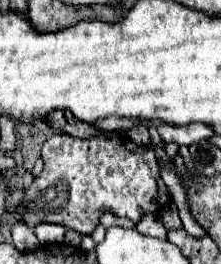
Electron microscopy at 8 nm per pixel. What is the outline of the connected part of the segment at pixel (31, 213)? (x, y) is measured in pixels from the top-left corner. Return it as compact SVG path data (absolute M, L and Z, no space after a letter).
M54 135L42 145L42 159L42 173L32 181L30 189L24 191L22 205L16 209L16 219L28 227L58 223L82 235L92 235L102 213L114 213L138 223L146 213L158 213L170 199L160 179L154 149L136 145L130 139L110 135L90 139Z

